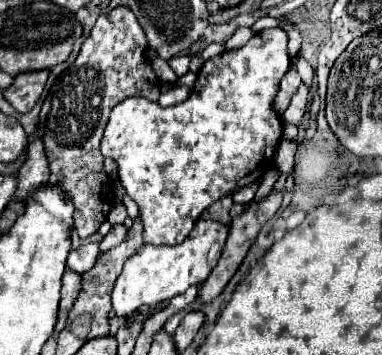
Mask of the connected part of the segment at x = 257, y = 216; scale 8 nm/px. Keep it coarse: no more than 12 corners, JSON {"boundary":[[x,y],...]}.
{"boundary":[[271,193],[233,219],[217,267],[197,299],[213,301],[239,269],[261,227],[281,207]]}

